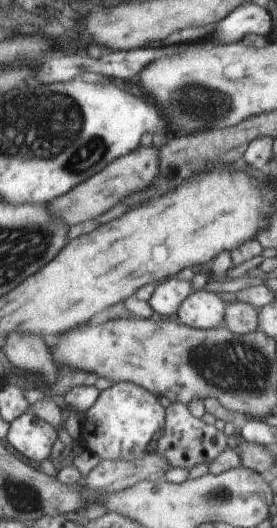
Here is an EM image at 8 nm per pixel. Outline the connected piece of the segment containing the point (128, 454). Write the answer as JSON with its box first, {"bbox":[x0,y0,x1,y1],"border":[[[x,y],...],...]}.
{"bbox":[81,382,166,460],"border":[[[119,382],[109,389],[104,389],[94,406],[86,412],[83,418],[83,430],[81,439],[85,442],[85,449],[98,454],[101,460],[136,460],[146,450],[148,442],[156,432],[162,430],[162,424],[166,421],[164,408],[158,404],[158,400],[152,396],[151,391],[131,382]]]}

